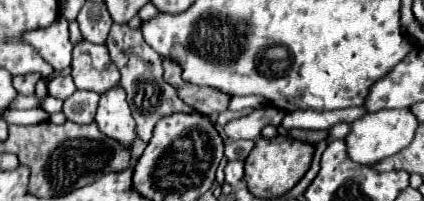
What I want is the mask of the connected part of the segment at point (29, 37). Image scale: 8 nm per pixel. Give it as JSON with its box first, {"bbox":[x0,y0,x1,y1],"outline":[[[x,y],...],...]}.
{"bbox":[21,16,73,72],"outline":[[[59,16],[51,26],[47,28],[39,28],[39,30],[27,30],[23,32],[21,40],[29,46],[33,46],[35,50],[39,50],[39,54],[43,56],[43,60],[47,64],[51,64],[51,68],[55,72],[63,72],[69,64],[71,64],[71,50],[73,44],[69,40],[69,28],[67,28],[67,20],[63,16]]]}

